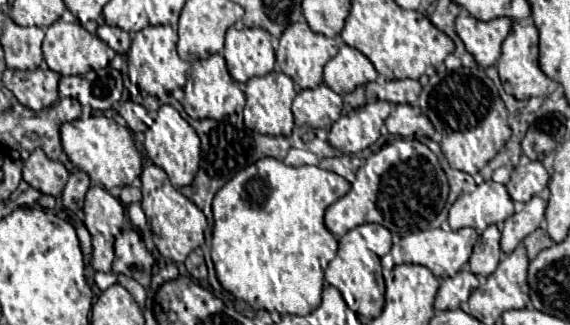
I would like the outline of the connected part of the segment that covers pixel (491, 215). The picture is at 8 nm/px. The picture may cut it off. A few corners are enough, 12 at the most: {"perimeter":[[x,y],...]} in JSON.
{"perimeter":[[484,181],[450,207],[452,229],[482,233],[514,213],[502,183]]}

